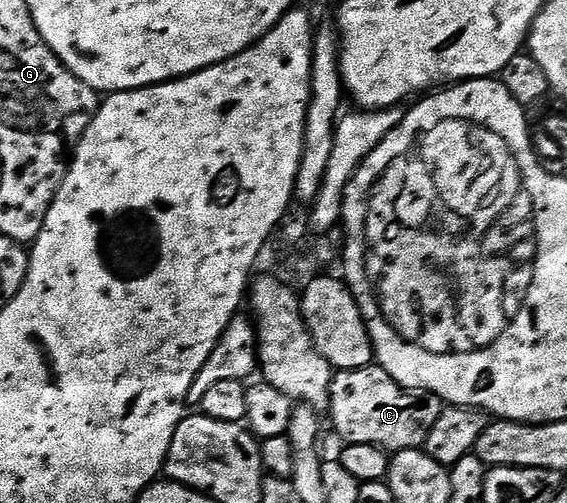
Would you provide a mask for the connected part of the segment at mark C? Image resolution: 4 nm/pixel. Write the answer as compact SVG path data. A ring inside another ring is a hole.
M377 363L356 370L335 371L330 381L328 417L346 444L371 444L391 453L405 448L421 449L443 407L443 400L436 394L400 386Z

